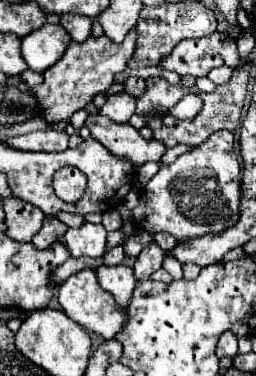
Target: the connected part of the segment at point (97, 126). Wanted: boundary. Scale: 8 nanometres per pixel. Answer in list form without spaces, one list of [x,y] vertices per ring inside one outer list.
[[[91,113],[85,121],[85,127],[91,131],[91,137],[103,143],[111,153],[131,159],[131,163],[137,167],[147,161],[161,159],[161,155],[167,151],[163,143],[153,139],[147,143],[129,123],[111,123],[111,119],[99,113]]]

